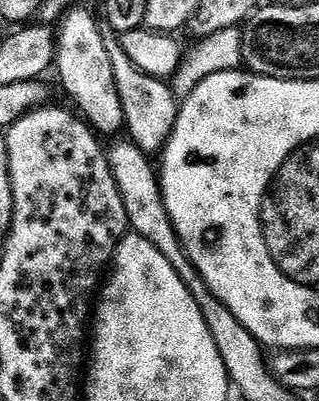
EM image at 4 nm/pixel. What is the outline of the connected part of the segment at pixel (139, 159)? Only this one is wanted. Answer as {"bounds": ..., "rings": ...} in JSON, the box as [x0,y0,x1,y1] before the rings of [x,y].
{"bounds":[107,140,202,286],"rings":[[[124,140],[124,142],[116,143],[111,149],[109,148],[107,156],[124,202],[127,223],[131,231],[152,242],[164,254],[164,258],[172,264],[182,282],[188,286],[201,285],[202,276],[196,270],[195,264],[187,258],[186,251],[182,248],[178,235],[175,233],[167,208],[164,206],[161,183],[155,167],[154,170],[152,168],[151,162],[153,161],[149,155],[137,147],[133,141]]]}

